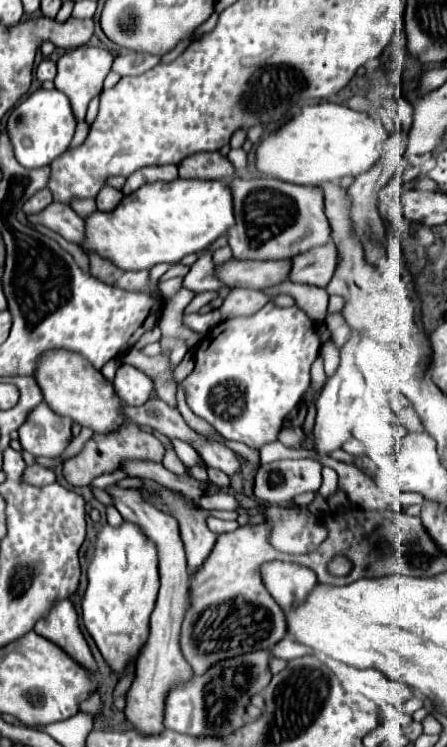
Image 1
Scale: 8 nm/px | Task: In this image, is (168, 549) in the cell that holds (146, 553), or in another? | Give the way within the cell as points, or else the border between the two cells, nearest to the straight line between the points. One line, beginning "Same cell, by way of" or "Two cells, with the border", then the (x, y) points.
Two cells, with the border (124, 519), (141, 526), (144, 533), (155, 542), (158, 548), (160, 590), (150, 617), (149, 633)

